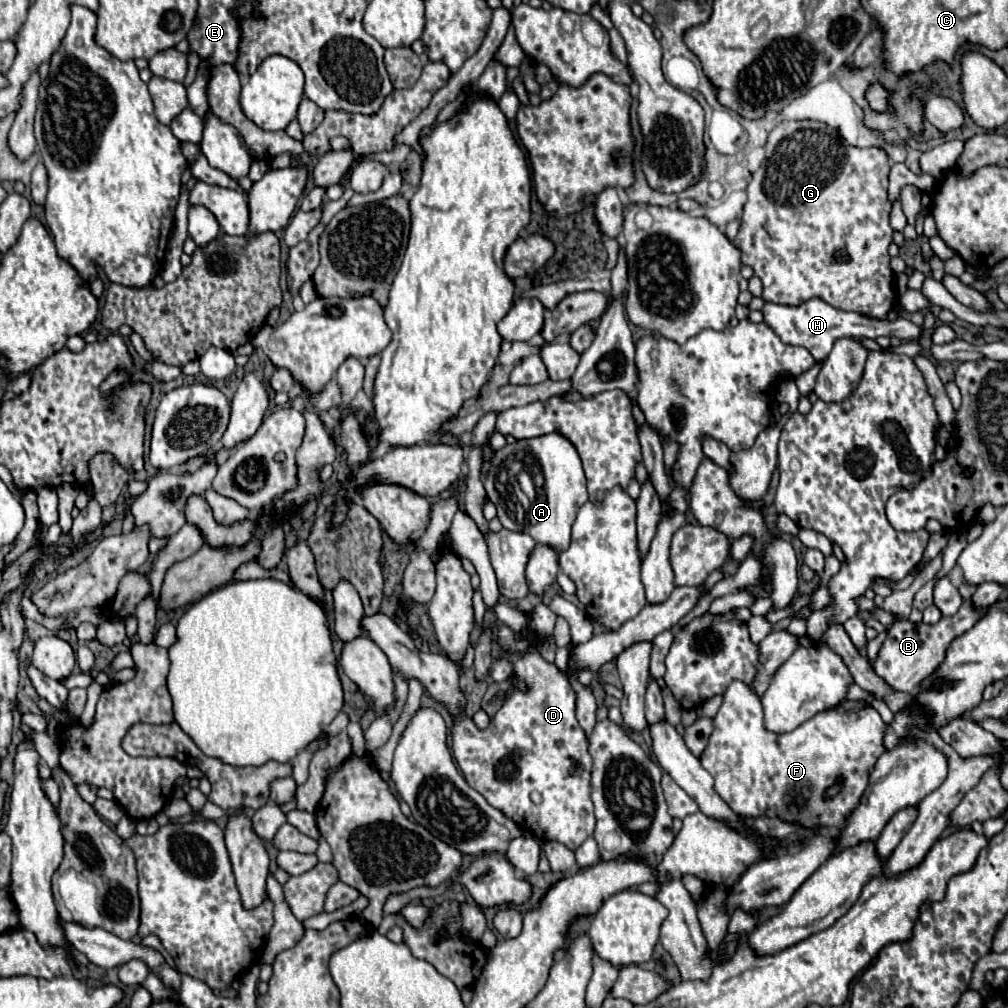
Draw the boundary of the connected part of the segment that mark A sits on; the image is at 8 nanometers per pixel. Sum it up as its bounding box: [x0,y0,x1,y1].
[486,434,588,552]

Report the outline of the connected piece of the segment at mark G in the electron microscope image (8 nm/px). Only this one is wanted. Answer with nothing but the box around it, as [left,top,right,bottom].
[734,120,896,320]

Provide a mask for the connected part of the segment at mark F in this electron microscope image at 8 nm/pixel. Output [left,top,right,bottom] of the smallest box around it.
[700,680,886,828]

